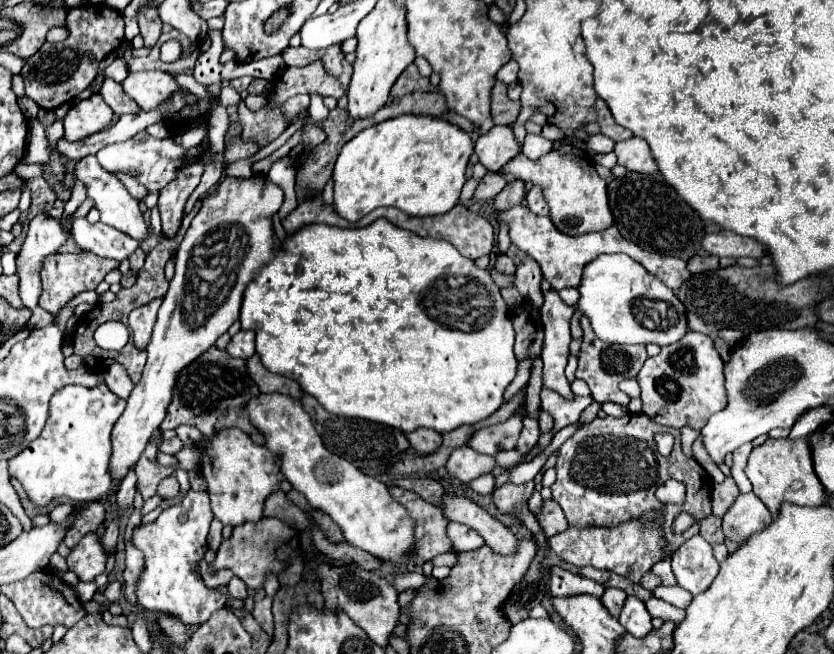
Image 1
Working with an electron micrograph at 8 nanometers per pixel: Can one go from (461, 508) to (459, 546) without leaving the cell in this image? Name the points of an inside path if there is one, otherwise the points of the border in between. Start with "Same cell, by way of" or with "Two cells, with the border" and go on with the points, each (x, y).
Two cells, with the border (449, 521), (460, 522), (460, 524), (465, 524), (466, 526), (468, 526), (468, 528), (471, 528), (473, 531), (476, 531), (484, 539), (485, 545)

